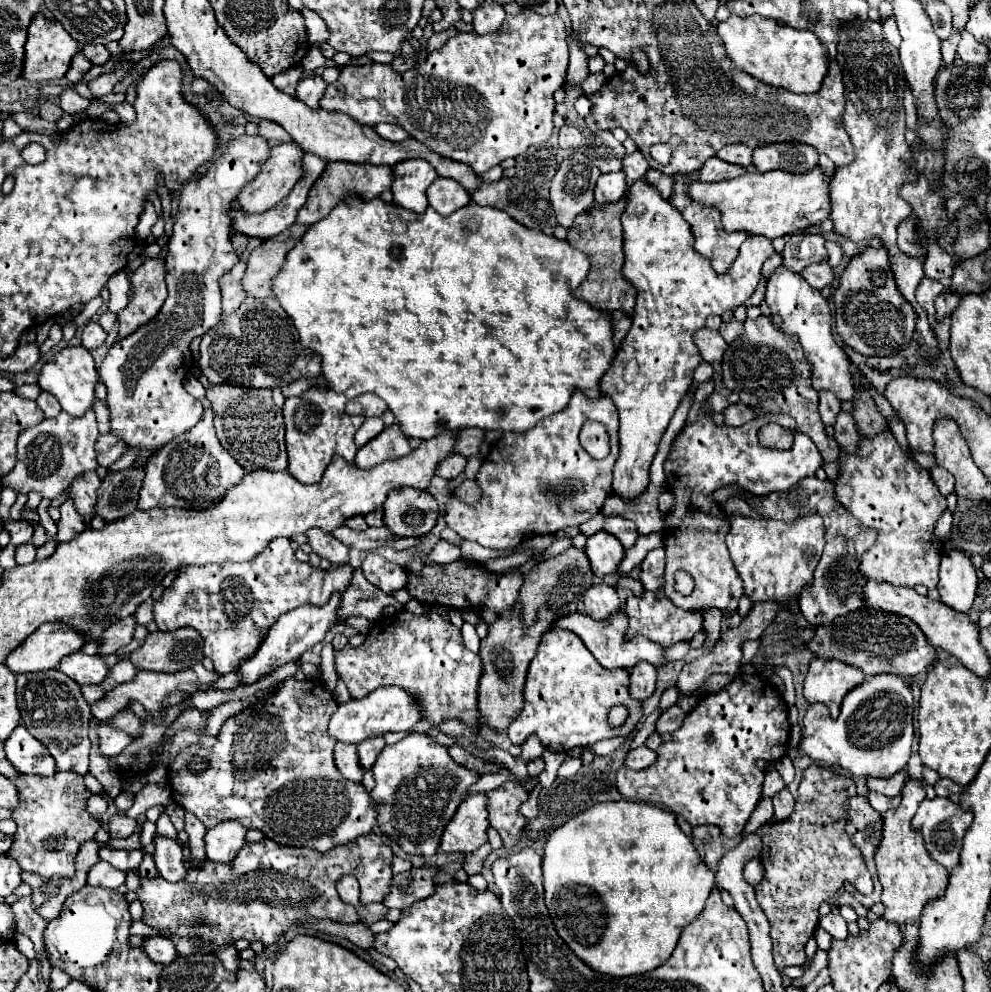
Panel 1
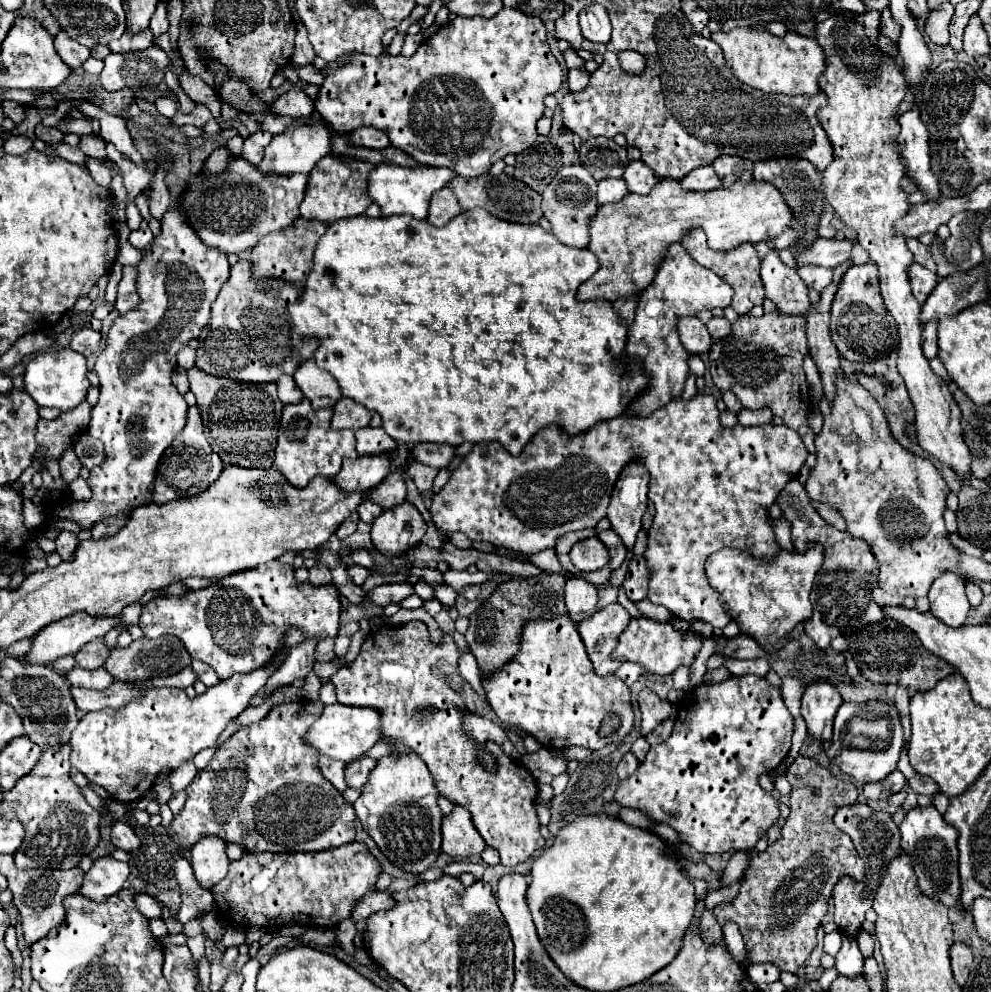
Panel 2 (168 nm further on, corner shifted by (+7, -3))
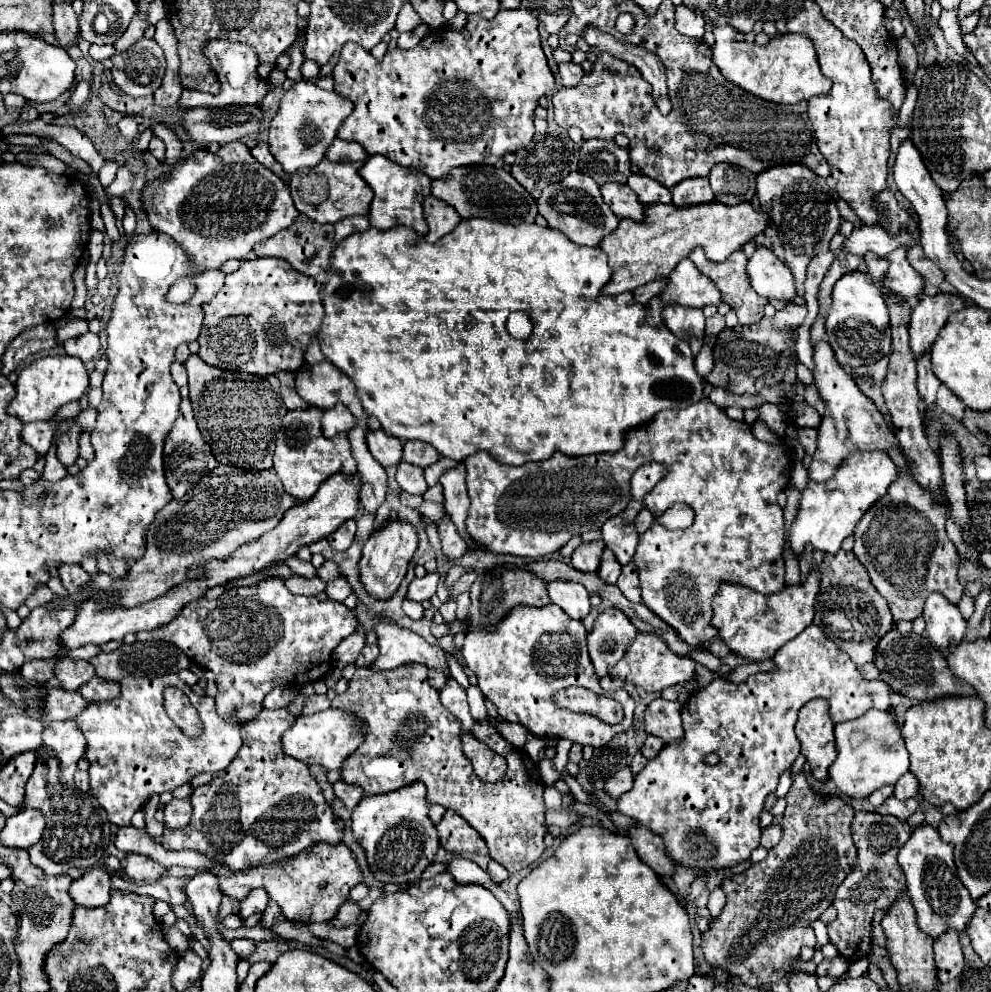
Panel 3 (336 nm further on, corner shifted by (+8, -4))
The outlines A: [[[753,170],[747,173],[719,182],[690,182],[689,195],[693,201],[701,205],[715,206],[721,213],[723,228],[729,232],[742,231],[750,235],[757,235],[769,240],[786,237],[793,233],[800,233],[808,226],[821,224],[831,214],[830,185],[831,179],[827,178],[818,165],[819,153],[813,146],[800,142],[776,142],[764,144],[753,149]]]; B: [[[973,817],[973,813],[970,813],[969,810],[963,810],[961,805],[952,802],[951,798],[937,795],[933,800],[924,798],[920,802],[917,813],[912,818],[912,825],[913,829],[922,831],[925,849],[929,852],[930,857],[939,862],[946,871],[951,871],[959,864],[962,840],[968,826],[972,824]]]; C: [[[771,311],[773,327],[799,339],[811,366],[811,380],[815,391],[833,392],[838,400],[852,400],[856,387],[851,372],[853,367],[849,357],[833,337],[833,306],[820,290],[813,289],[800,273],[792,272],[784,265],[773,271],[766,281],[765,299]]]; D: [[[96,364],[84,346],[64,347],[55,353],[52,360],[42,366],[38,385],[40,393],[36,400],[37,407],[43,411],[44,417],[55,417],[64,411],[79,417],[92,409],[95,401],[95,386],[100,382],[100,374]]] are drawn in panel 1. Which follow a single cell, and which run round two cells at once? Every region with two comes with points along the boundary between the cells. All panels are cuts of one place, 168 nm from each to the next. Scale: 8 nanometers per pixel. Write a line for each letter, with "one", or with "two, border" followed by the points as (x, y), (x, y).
A: two, border (818, 165), (803, 172), (789, 172), (784, 169), (772, 169), (763, 172), (753, 170)
B: one
C: one
D: two, border (40, 390), (48, 391), (57, 400), (62, 410)

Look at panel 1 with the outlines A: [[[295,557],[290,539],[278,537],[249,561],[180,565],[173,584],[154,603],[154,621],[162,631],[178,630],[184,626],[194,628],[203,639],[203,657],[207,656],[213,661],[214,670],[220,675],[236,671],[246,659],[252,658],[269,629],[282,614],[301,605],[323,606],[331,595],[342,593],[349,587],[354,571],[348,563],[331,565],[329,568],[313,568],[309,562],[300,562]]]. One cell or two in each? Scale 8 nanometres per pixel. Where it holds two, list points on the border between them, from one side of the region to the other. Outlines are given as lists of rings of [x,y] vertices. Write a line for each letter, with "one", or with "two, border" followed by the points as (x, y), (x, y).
A: one

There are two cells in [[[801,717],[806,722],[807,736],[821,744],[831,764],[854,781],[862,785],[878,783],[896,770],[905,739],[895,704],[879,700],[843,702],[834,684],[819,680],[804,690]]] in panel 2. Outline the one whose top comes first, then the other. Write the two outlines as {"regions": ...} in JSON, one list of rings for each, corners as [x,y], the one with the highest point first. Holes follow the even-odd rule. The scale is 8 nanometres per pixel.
{"regions":[[[[823,680],[808,684],[801,698],[801,717],[806,722],[807,736],[821,745],[832,742],[833,722],[842,703],[834,684]]],[[[843,702],[833,722],[832,742],[822,745],[827,759],[862,785],[884,780],[896,770],[905,744],[900,718],[896,705],[888,702]]]]}

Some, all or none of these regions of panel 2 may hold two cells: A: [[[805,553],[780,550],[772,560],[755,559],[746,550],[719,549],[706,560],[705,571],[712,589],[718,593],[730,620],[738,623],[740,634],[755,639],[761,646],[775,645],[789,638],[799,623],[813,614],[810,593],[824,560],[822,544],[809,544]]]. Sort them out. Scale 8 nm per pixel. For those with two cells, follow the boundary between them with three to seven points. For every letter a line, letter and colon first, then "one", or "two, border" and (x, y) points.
A: one

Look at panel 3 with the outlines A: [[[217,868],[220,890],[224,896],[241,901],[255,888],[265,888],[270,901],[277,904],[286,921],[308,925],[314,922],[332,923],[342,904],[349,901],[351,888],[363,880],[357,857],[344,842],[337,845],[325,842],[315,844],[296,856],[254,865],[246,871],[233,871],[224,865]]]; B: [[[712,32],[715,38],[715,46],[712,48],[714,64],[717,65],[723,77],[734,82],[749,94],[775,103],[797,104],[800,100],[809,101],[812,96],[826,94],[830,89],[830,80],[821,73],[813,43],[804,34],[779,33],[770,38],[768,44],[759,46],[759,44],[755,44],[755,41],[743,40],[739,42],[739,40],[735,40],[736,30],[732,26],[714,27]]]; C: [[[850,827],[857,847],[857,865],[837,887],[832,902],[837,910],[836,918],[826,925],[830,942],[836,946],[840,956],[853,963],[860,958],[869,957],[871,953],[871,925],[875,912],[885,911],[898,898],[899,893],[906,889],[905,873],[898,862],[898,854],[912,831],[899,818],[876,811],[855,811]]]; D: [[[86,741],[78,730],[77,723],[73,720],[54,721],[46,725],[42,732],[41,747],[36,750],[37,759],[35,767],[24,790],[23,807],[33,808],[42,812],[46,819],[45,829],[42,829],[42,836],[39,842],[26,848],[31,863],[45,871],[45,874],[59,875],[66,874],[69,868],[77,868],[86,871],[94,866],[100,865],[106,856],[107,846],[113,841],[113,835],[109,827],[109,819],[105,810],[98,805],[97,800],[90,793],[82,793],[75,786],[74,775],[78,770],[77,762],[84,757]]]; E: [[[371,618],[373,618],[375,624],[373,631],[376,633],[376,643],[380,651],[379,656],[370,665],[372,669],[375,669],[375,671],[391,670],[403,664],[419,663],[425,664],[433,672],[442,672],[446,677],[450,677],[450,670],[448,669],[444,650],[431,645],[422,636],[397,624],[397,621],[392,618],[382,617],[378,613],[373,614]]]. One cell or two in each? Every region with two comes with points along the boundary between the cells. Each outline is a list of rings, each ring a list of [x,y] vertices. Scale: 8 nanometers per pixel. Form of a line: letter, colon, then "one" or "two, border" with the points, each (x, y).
A: one
B: one
C: one
D: one
E: one

